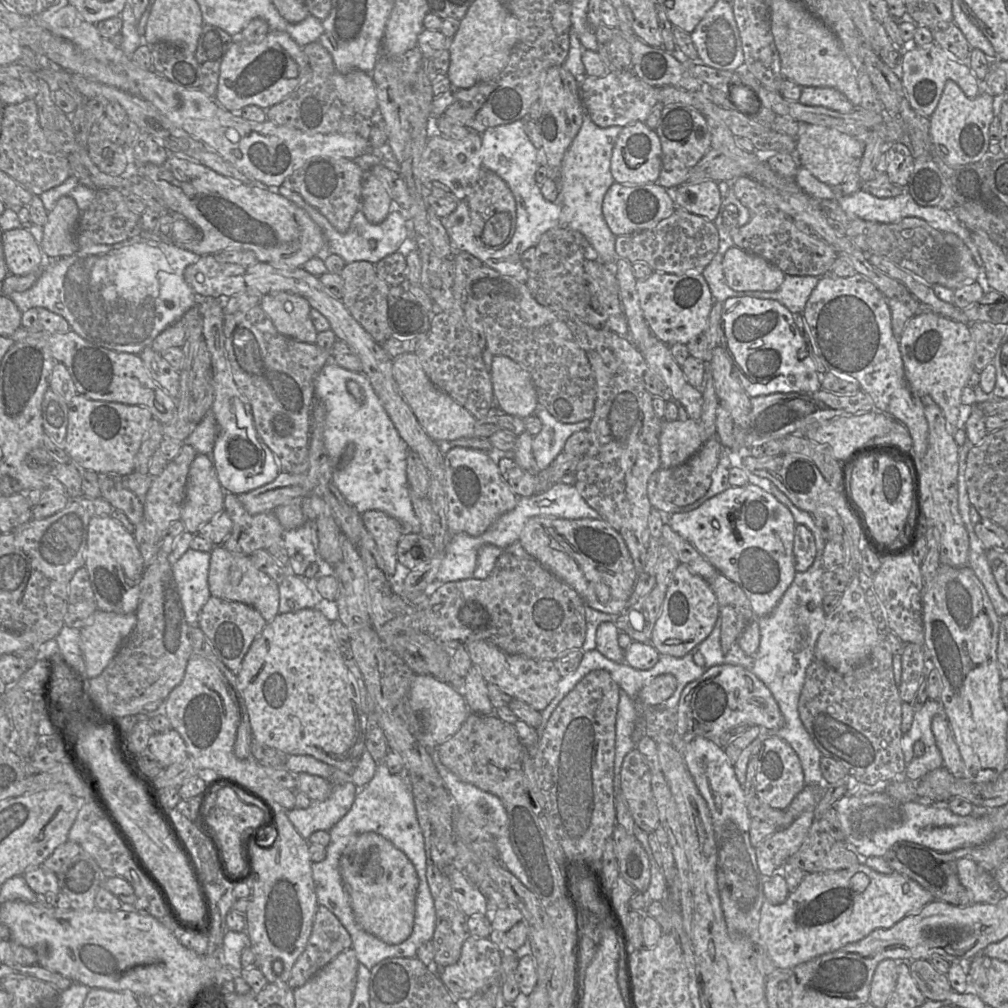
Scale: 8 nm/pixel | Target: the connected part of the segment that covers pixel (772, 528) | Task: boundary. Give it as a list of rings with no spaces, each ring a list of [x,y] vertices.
[[[756,485],[729,486],[695,510],[671,514],[666,524],[692,543],[719,573],[739,585],[750,601],[755,618],[767,616],[774,610],[797,573],[793,555],[796,526],[793,515],[772,494]]]

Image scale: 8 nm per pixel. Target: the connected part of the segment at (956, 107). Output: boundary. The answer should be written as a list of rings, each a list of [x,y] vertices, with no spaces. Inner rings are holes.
[[[948,81],[945,84],[937,108],[930,116],[932,156],[941,158],[949,166],[976,163],[985,158],[990,145],[990,125],[995,117],[993,102],[994,96],[990,93],[980,93],[975,98],[969,98],[964,94],[958,84]]]

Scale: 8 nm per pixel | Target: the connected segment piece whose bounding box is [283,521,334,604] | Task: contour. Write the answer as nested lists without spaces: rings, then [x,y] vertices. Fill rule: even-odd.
[[[307,521],[299,528],[285,531],[283,541],[289,555],[289,566],[296,573],[294,576],[304,581],[312,591],[316,604],[318,604],[321,598],[317,592],[317,581],[322,576],[333,575],[334,568],[319,558],[318,538],[314,521]],[[313,563],[319,565],[317,574],[312,578],[304,577],[306,569]]]

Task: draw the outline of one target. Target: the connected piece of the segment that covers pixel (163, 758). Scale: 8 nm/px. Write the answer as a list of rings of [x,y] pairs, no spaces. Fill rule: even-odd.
[[[174,728],[166,732],[155,732],[149,740],[148,753],[163,767],[189,757],[185,741]]]

